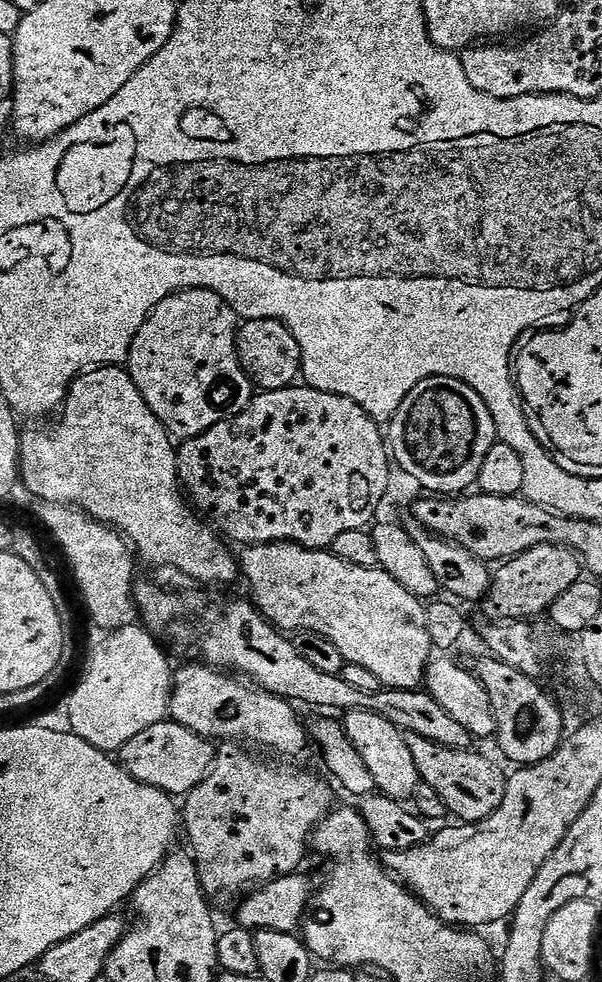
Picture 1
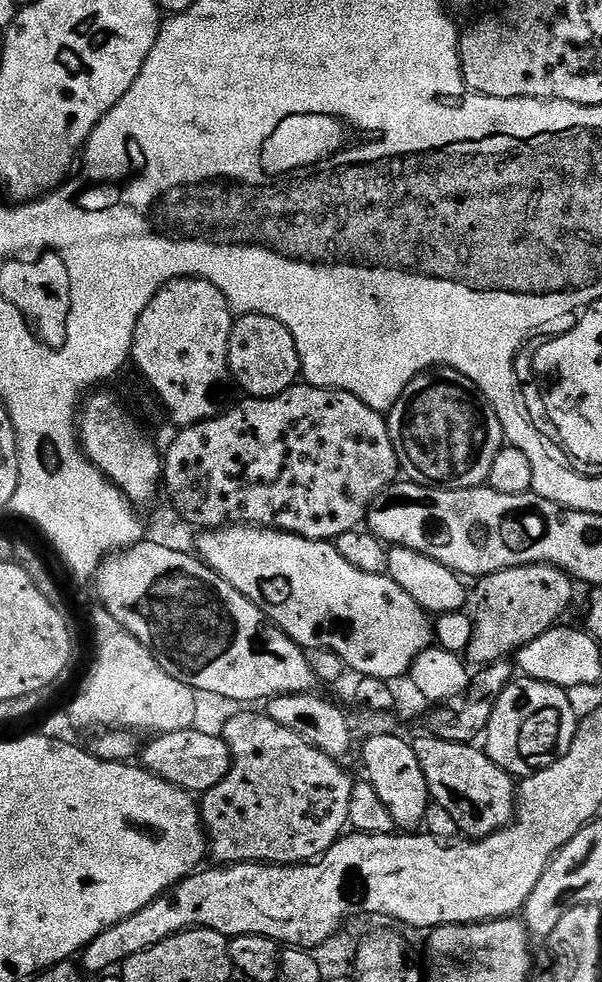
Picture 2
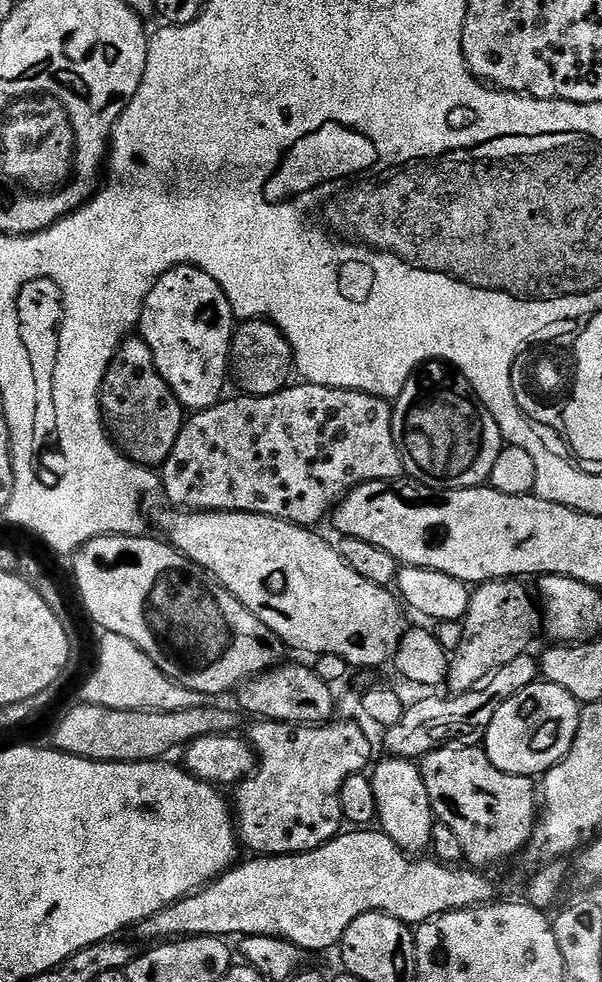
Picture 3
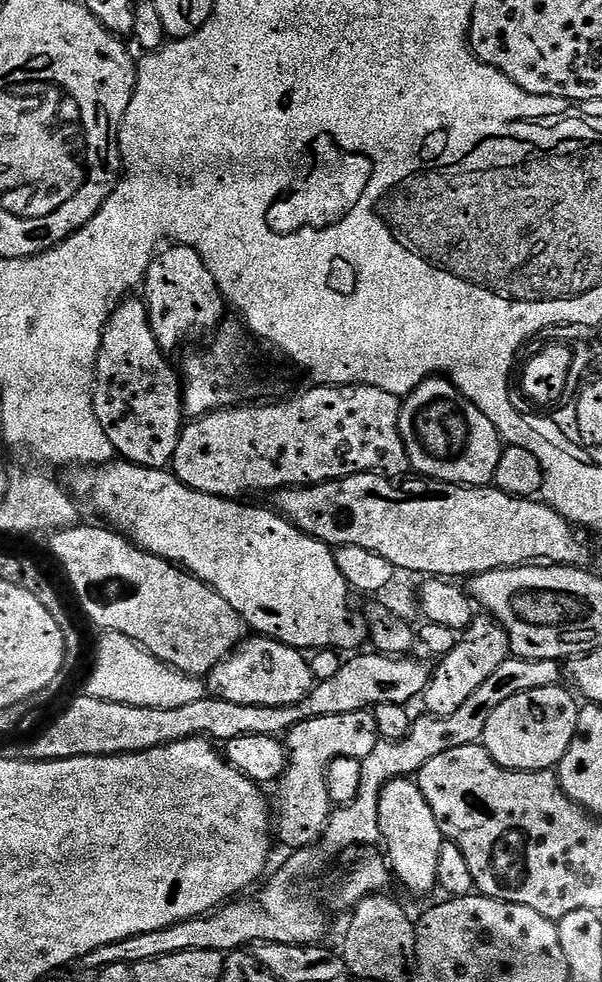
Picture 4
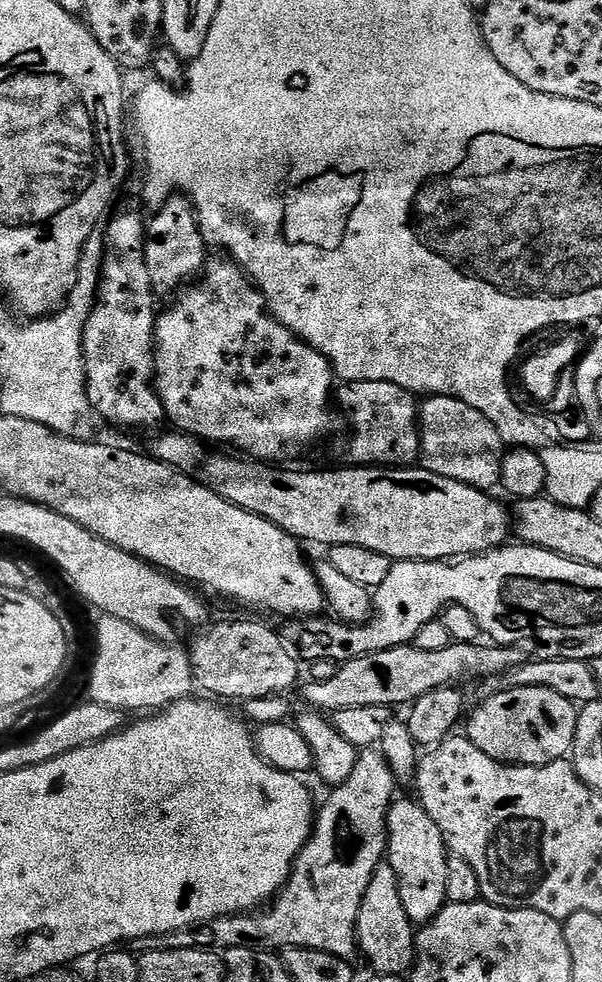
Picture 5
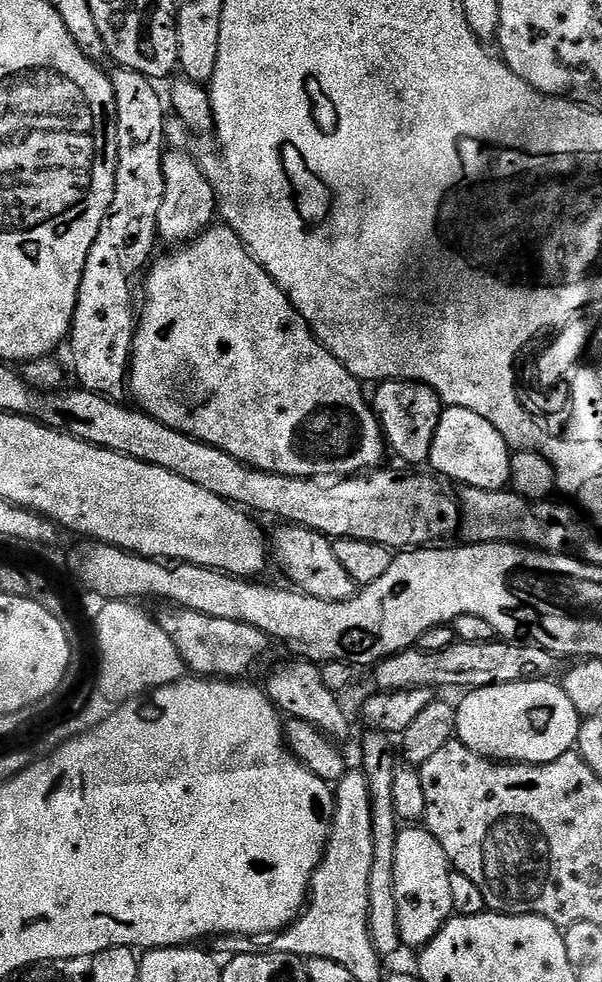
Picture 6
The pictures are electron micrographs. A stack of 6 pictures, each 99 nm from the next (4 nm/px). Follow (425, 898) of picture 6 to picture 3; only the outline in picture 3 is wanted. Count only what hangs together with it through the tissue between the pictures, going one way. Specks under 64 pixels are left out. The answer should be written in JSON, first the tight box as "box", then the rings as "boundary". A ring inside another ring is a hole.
{"box":[371,758,434,854],"boundary":[[[387,758],[371,769],[374,798],[378,798],[376,819],[379,831],[387,834],[395,844],[409,854],[420,854],[432,843],[434,817],[430,794],[426,794],[426,782],[419,767],[411,760]]]}

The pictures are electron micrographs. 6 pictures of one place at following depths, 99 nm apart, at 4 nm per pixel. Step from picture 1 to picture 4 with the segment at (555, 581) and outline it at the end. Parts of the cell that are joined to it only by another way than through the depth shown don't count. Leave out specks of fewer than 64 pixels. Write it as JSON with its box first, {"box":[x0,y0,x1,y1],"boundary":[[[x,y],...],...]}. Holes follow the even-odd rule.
{"box":[422,614,510,716],"boundary":[[[480,614],[472,621],[469,628],[463,629],[462,635],[457,639],[454,650],[450,654],[439,657],[438,663],[432,668],[432,676],[424,687],[422,703],[423,711],[429,716],[449,716],[454,710],[459,710],[466,703],[466,698],[502,666],[510,658],[510,645],[508,634],[503,624],[499,623],[491,614]]]}

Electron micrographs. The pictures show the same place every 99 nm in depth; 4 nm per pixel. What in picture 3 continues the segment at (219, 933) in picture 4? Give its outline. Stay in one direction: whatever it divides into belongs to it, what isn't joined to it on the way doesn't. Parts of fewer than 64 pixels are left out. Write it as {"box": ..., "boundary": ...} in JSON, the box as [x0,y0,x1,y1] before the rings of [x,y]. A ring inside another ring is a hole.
{"box":[383,654,538,761],"boundary":[[[525,654],[518,658],[506,662],[506,666],[502,666],[497,672],[492,673],[488,679],[477,684],[469,692],[461,692],[459,694],[449,695],[449,700],[443,700],[440,696],[432,696],[436,694],[428,694],[425,700],[416,700],[407,705],[402,714],[402,718],[398,718],[398,722],[394,722],[394,726],[390,726],[383,733],[384,744],[389,748],[391,755],[396,758],[415,761],[422,758],[428,752],[432,752],[435,748],[445,746],[476,746],[481,743],[482,737],[487,732],[490,722],[496,713],[496,707],[502,702],[506,702],[510,698],[514,698],[514,694],[518,694],[518,690],[526,690],[526,686],[537,683],[538,680],[538,660],[535,655]]]}

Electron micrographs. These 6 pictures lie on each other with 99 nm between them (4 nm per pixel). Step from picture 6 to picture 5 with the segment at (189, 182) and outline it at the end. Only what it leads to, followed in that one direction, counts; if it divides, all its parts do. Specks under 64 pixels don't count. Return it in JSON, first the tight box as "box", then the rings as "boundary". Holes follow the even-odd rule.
{"box":[144,194,206,298],"boundary":[[[183,194],[172,196],[153,216],[156,217],[153,220],[151,217],[146,224],[144,261],[146,270],[150,270],[152,291],[160,298],[168,295],[171,297],[173,293],[183,289],[203,273],[206,245],[196,221],[196,210],[187,196]]]}

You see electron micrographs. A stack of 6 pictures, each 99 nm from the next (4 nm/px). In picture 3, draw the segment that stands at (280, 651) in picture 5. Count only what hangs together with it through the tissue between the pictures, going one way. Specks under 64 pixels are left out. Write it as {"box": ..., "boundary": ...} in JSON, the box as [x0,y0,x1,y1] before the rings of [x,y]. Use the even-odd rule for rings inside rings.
{"box":[239,664,333,726],"boundary":[[[288,664],[277,666],[245,683],[239,689],[240,704],[252,715],[252,718],[261,720],[280,720],[284,724],[306,724],[315,726],[327,724],[333,719],[332,716],[332,692],[333,685],[327,684],[322,677],[311,667],[303,668],[300,664]]]}

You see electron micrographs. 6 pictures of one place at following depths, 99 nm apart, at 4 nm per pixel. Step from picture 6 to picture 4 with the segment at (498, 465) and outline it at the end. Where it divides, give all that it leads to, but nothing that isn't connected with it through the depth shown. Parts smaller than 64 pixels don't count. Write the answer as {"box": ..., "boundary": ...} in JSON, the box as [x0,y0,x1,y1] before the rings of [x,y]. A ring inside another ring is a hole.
{"box":[400,378,502,486],"boundary":[[[447,378],[423,380],[412,392],[403,397],[400,406],[400,433],[406,446],[408,463],[413,473],[424,478],[442,480],[446,484],[465,486],[488,486],[495,481],[498,458],[502,451],[502,441],[494,422],[474,406],[459,388]]]}

